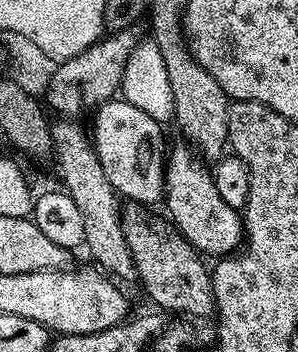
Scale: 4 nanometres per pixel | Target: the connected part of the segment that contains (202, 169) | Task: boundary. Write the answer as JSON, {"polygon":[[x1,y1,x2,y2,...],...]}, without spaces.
{"polygon":[[170,144,165,159,163,205,169,208,168,220,202,255,210,253,213,259,220,259,238,252,242,248,245,236,242,214,223,203,219,191,215,191,210,166,188,144,180,144]]}

